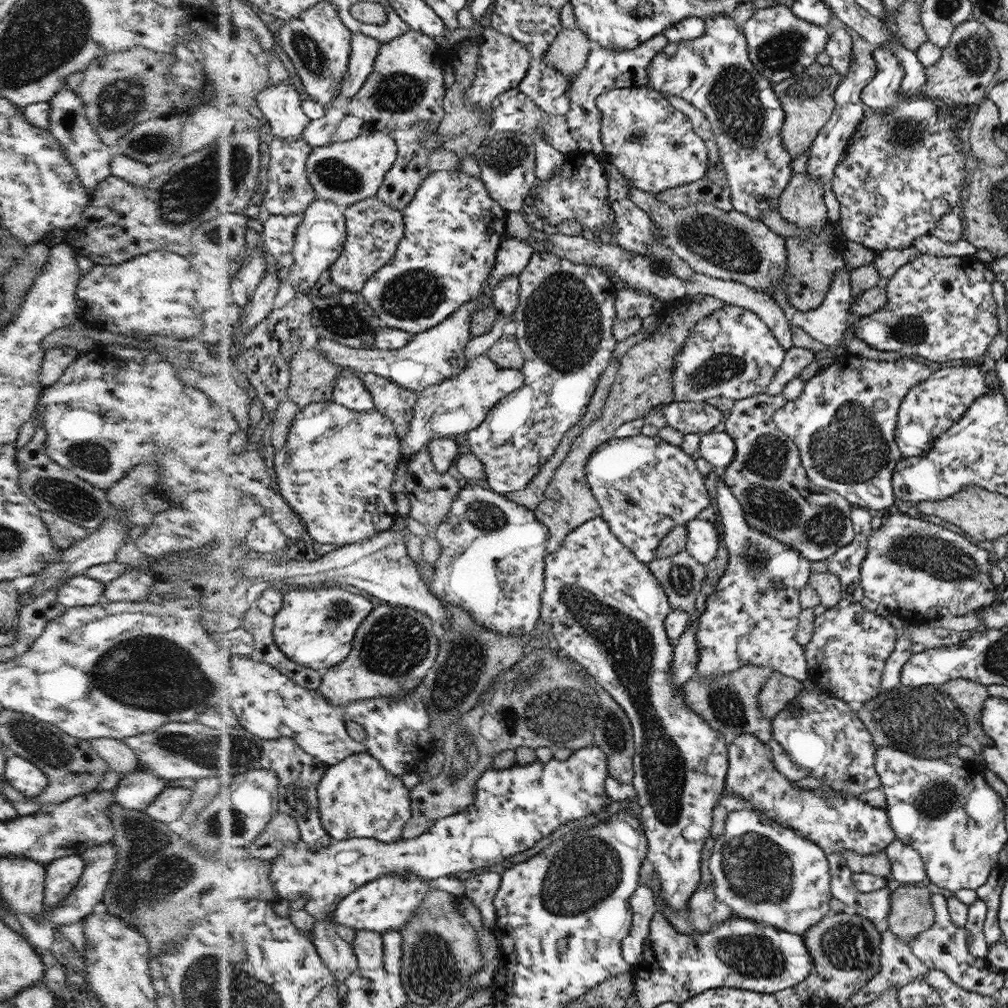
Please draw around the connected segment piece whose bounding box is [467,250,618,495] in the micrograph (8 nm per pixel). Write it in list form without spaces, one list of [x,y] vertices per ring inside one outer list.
[[[542,250],[542,252],[533,252],[528,265],[522,270],[519,278],[521,285],[519,288],[519,307],[514,312],[513,319],[516,321],[516,342],[522,349],[525,358],[524,366],[521,369],[524,372],[523,387],[505,396],[504,400],[500,400],[500,404],[496,403],[496,408],[492,409],[492,416],[488,416],[488,420],[484,419],[484,424],[480,424],[480,428],[476,427],[476,432],[468,432],[467,434],[470,450],[483,464],[485,470],[484,479],[488,482],[488,486],[494,492],[502,495],[507,492],[522,490],[538,474],[542,465],[555,453],[566,431],[580,422],[580,419],[586,414],[588,403],[594,389],[596,389],[596,384],[598,384],[598,378],[609,365],[612,352],[614,352],[614,348],[618,343],[614,337],[614,326],[618,318],[618,312],[615,308],[618,289],[615,288],[611,278],[601,268],[586,266],[586,264],[574,264],[570,260],[552,254],[549,250]]]

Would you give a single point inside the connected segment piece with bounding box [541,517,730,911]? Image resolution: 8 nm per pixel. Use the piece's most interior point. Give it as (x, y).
(606, 610)

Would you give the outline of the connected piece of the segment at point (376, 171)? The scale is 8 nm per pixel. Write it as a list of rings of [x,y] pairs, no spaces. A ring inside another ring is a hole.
[[[380,129],[366,132],[350,142],[318,147],[308,161],[308,172],[318,198],[336,201],[346,210],[378,195],[398,160],[398,142],[394,140],[391,131],[392,129]]]

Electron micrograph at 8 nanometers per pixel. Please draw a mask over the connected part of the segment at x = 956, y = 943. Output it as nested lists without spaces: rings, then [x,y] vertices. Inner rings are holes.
[[[935,894],[932,896],[932,903],[934,903],[935,909],[935,922],[932,927],[920,934],[918,938],[909,942],[912,952],[929,969],[941,970],[960,988],[988,997],[997,996],[1006,980],[1003,971],[992,968],[986,958],[976,958],[971,953],[968,946],[969,942],[967,942],[968,931],[965,927],[957,927],[952,924],[947,909],[947,898],[944,895]]]

